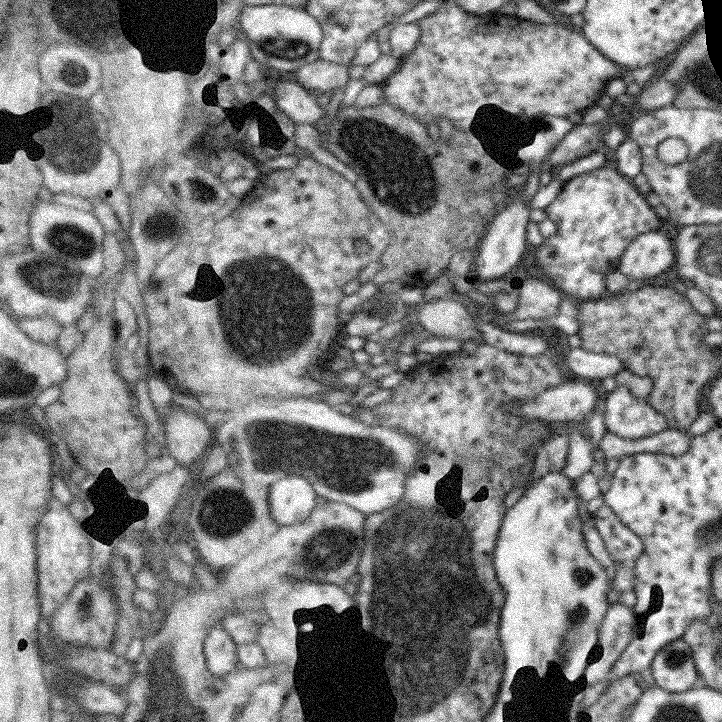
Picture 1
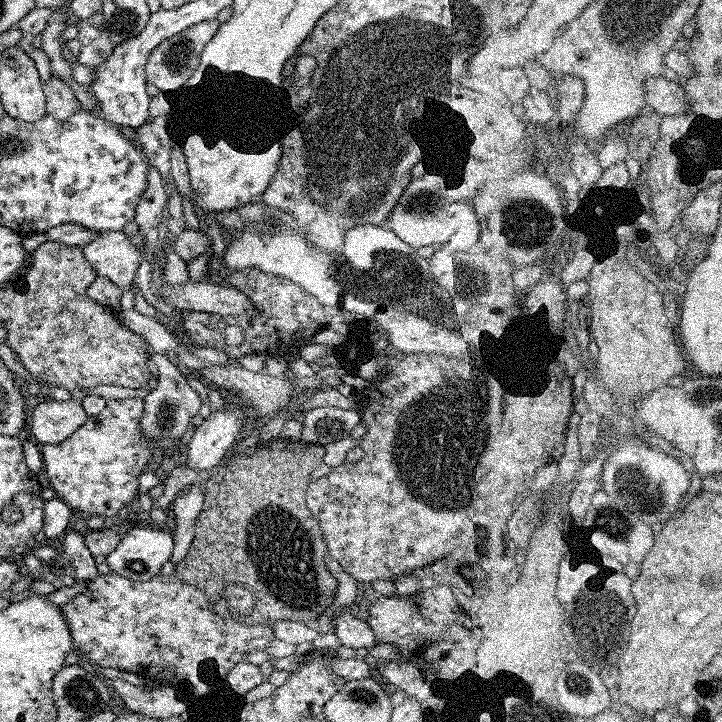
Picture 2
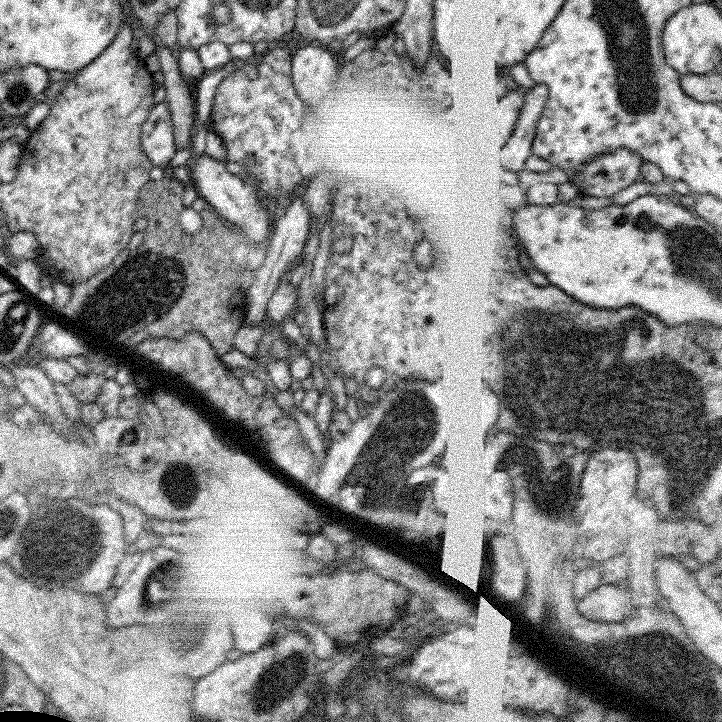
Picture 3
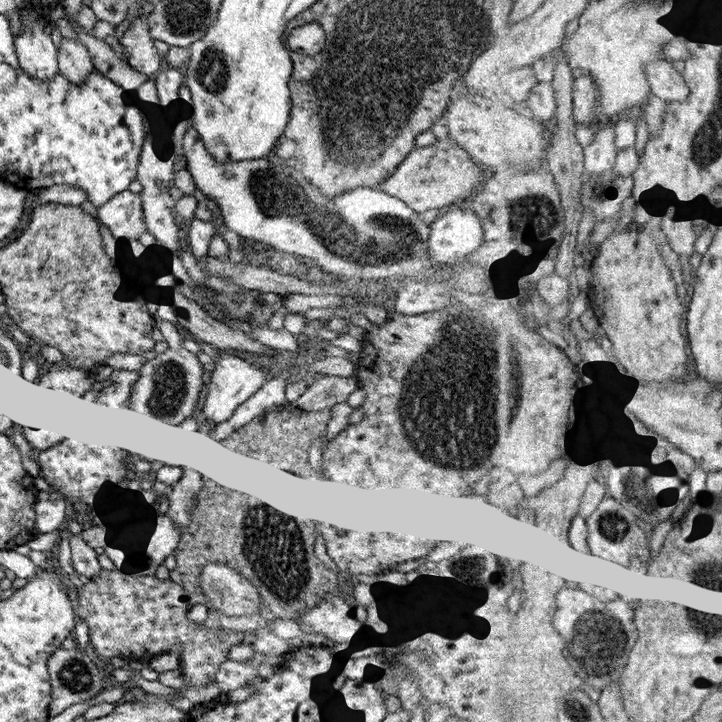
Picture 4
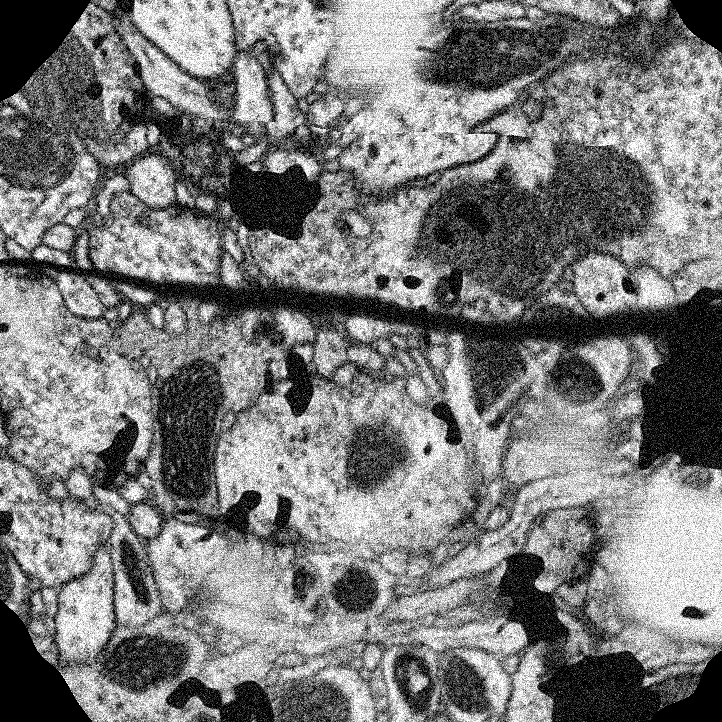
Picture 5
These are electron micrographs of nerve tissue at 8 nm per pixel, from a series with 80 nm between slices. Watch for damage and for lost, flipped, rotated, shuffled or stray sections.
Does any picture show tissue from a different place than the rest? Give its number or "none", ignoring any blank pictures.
none

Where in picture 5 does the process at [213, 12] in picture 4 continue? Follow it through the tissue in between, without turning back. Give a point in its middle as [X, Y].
[492, 11]

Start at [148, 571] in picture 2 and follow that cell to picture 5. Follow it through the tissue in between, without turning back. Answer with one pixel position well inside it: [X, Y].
[81, 300]

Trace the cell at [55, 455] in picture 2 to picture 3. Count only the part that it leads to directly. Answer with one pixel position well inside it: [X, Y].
[256, 110]

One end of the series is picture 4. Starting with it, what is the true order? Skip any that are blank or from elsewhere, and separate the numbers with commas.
4, 2, 1, 3, 5

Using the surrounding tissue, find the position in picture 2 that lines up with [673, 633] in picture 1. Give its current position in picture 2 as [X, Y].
[120, 44]

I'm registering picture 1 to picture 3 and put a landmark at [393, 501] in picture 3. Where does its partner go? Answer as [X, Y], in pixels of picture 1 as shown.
[259, 447]

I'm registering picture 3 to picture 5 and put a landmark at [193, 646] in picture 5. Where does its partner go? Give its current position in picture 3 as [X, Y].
[6, 403]

